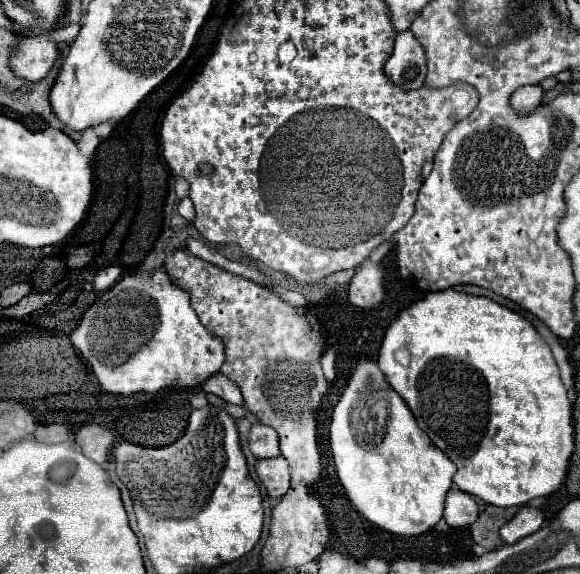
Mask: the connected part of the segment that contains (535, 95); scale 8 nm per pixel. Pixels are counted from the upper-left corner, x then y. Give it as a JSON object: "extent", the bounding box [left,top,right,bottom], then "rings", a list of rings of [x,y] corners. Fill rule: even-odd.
{"extent":[510,86,544,112],"rings":[[[522,86],[522,88],[514,90],[510,104],[514,106],[514,110],[526,112],[526,110],[532,110],[534,106],[542,104],[542,96],[544,96],[544,90],[540,86]]]}

